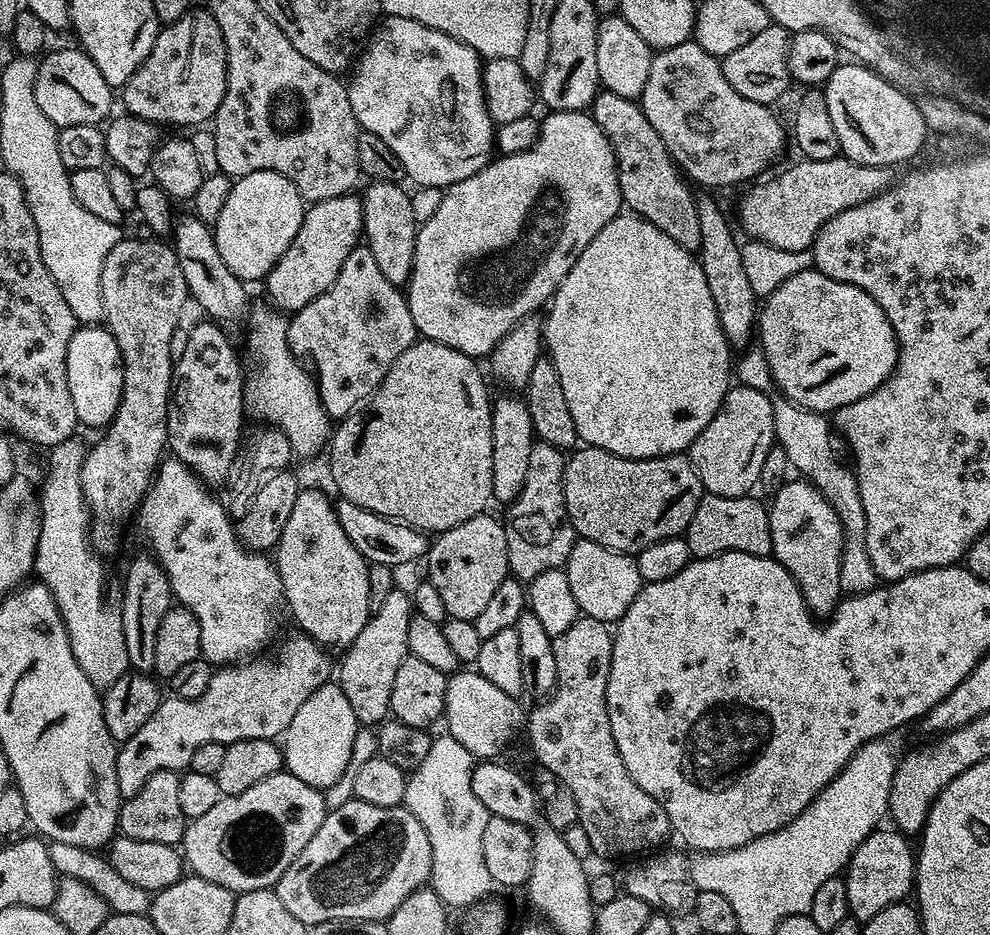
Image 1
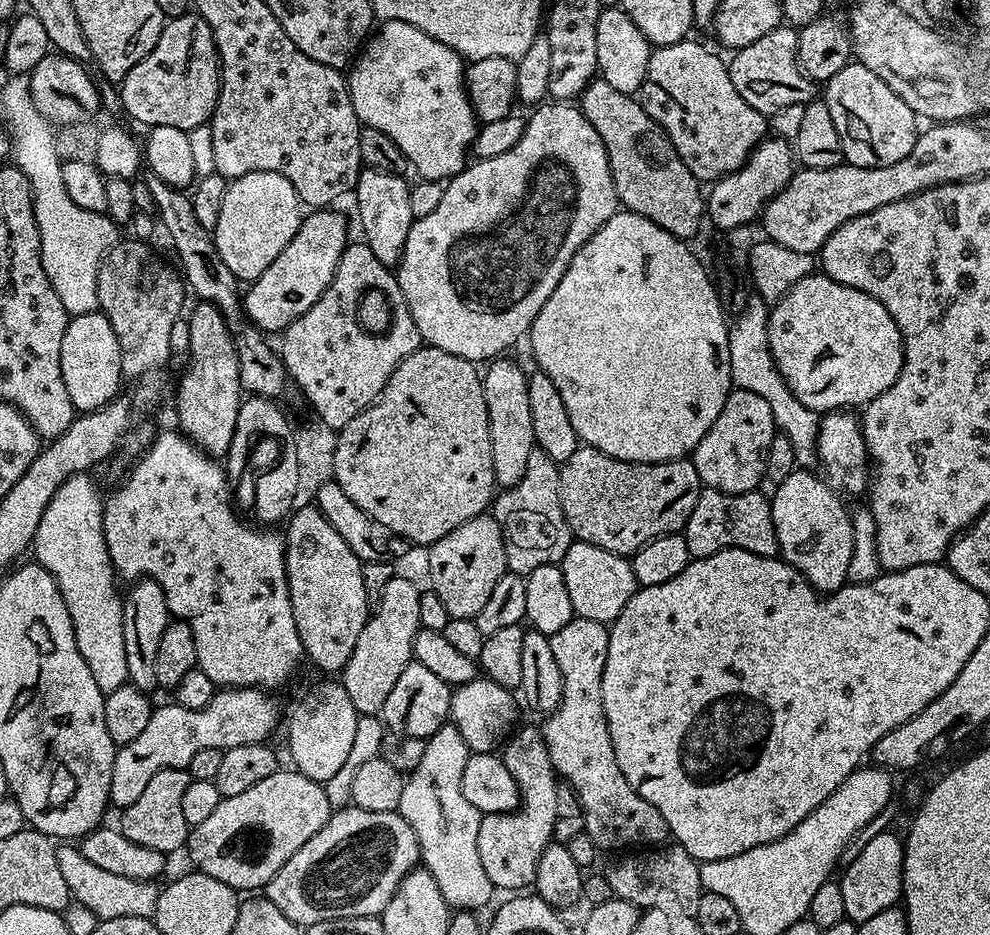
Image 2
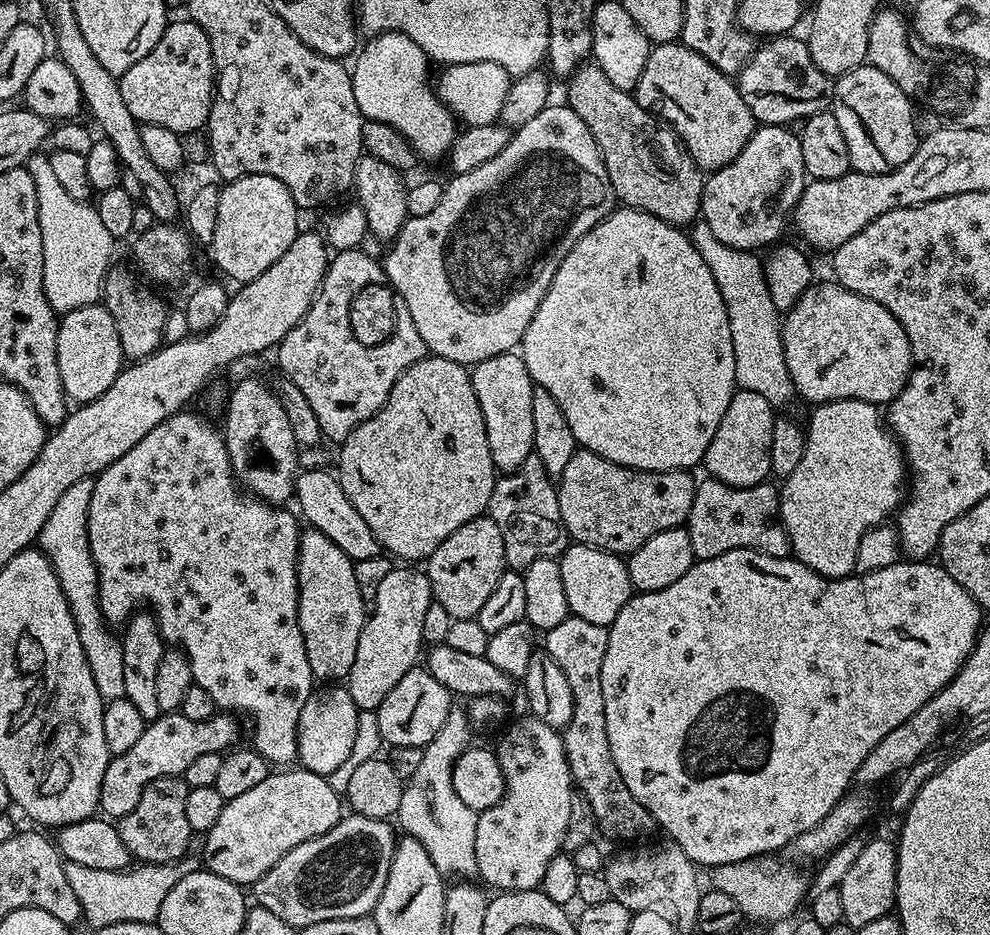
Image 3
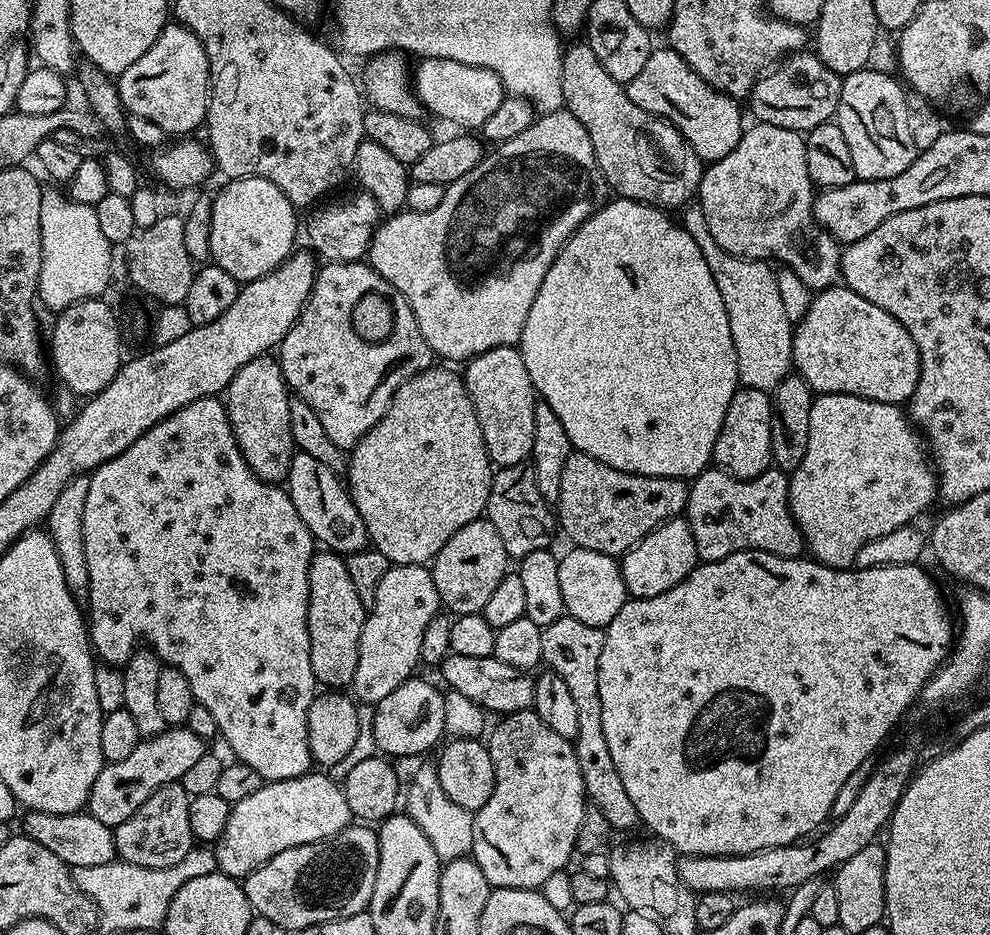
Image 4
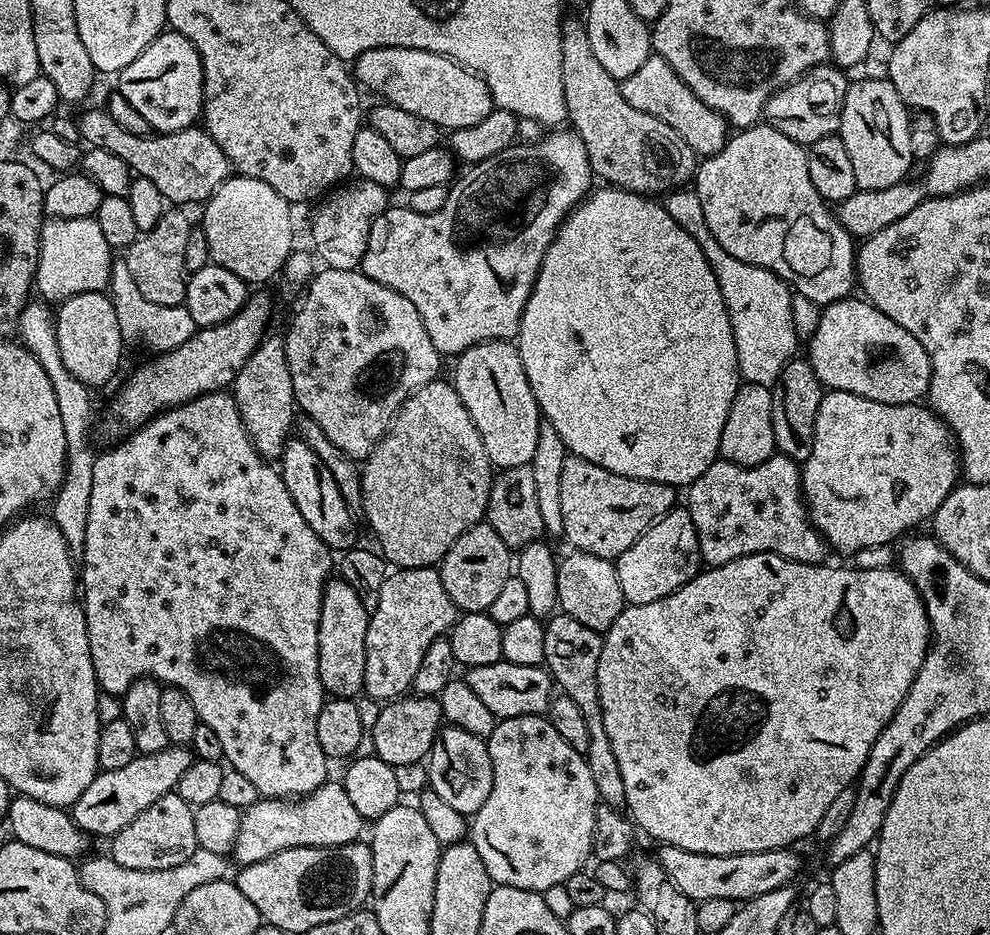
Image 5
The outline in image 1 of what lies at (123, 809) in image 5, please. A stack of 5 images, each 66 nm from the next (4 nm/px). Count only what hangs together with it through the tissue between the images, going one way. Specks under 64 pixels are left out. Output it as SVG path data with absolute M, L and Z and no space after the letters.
M303 634L295 635L281 642L280 653L277 654L276 660L256 658L251 662L217 667L210 678L210 686L206 686L206 690L198 698L193 700L161 699L158 710L154 710L146 726L142 726L142 730L138 730L134 738L125 740L119 745L116 754L116 777L121 797L127 798L138 794L146 778L150 778L150 774L158 770L180 772L187 769L190 758L194 758L194 750L198 746L206 746L206 742L218 742L227 746L246 738L276 740L283 737L294 714L298 714L302 702L306 702L306 698L310 698L310 694L318 690L318 686L329 683L331 676L328 675L331 672L333 675L334 672L334 660L332 664L331 658L328 657L331 655L321 645Z

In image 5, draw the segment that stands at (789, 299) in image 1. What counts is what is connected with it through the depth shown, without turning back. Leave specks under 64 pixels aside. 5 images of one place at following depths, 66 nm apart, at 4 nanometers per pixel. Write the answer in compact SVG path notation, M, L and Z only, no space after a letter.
M852 299L835 300L832 304L823 305L818 318L818 330L814 330L807 341L806 358L810 366L814 366L814 374L818 374L820 383L833 392L858 394L862 398L883 404L915 404L923 401L928 395L932 363L922 342L918 342L910 330L898 326L894 318L882 314L882 310L869 304L867 299Z

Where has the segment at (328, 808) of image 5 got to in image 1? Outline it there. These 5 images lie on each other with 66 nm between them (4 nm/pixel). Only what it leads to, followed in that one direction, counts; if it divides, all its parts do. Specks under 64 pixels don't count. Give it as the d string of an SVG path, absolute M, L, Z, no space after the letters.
M287 770L262 778L262 782L250 786L250 790L242 790L242 794L221 796L207 814L202 814L202 818L187 821L182 841L183 863L190 869L191 875L226 886L226 890L237 894L272 888L280 881L290 862L302 854L306 842L318 834L318 826L322 826L326 815L324 796L321 789L302 782L302 778Z

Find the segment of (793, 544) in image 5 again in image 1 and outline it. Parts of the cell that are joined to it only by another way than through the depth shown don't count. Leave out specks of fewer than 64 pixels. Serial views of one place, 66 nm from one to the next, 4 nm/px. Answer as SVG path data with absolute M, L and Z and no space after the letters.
M705 494L698 502L698 510L694 510L694 518L690 518L686 533L688 548L693 557L720 556L723 552L772 556L768 509L754 497L752 494L734 498Z

